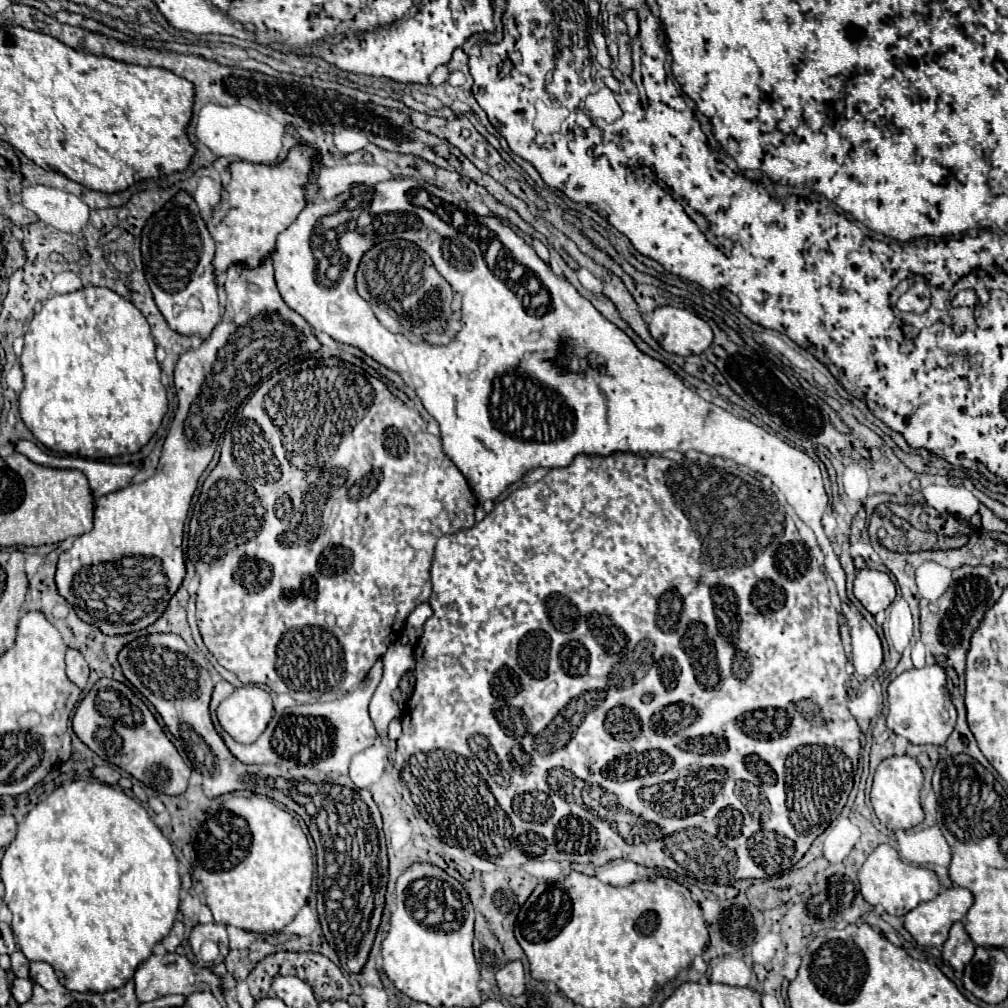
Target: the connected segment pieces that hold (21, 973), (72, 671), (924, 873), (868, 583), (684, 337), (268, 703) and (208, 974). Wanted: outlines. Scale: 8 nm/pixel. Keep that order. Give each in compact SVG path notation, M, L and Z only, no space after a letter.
M16 949L10 955L10 959L12 959L12 973L16 977L28 977L28 965L30 965L30 961L24 957L24 953L20 949Z
M76 649L66 651L66 675L68 675L68 679L72 679L72 683L76 683L76 687L80 687L80 689L86 687L88 663L84 661L82 653L78 653Z
M878 845L860 869L860 891L870 905L882 905L890 915L904 917L908 911L924 901L932 901L940 893L942 885L932 869L904 863L890 845Z
M862 569L854 579L854 597L872 615L884 611L896 597L894 583L886 573Z
M654 309L648 329L664 351L684 357L704 353L712 343L712 329L708 323L686 309Z
M244 685L218 707L222 729L240 743L256 741L272 719L272 697L258 685Z
M166 953L166 955L152 955L148 961L142 963L142 967L134 975L136 981L136 997L140 1003L154 1001L164 995L192 995L200 991L210 991L214 997L220 997L226 989L222 987L222 977L214 973L212 967L200 967L190 963L186 957L180 957L176 953Z

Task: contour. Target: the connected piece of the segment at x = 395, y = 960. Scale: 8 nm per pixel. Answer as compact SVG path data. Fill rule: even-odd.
M414 863L398 877L396 901L398 909L390 917L392 927L388 931L388 937L382 941L384 973L404 995L414 1001L428 1003L432 1007L480 1007L480 971L472 953L474 909L462 885L434 865ZM420 875L442 877L442 881L448 885L448 891L444 891L442 897L440 921L434 925L412 919L412 915L408 915L408 909L404 907L404 891L408 889L408 883L412 883L412 879L420 879Z

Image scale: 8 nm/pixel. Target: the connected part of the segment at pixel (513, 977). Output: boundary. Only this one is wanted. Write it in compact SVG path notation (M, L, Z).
M508 961L502 969L496 971L496 983L504 995L522 995L524 993L524 967L520 961Z

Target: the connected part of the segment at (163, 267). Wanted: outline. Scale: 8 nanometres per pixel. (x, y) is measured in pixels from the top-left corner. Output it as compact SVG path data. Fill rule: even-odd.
M186 193L172 197L158 213L150 217L142 231L142 261L146 279L160 313L176 333L208 339L216 323L220 323L218 289L212 277L212 257L214 241L198 213L196 201Z

